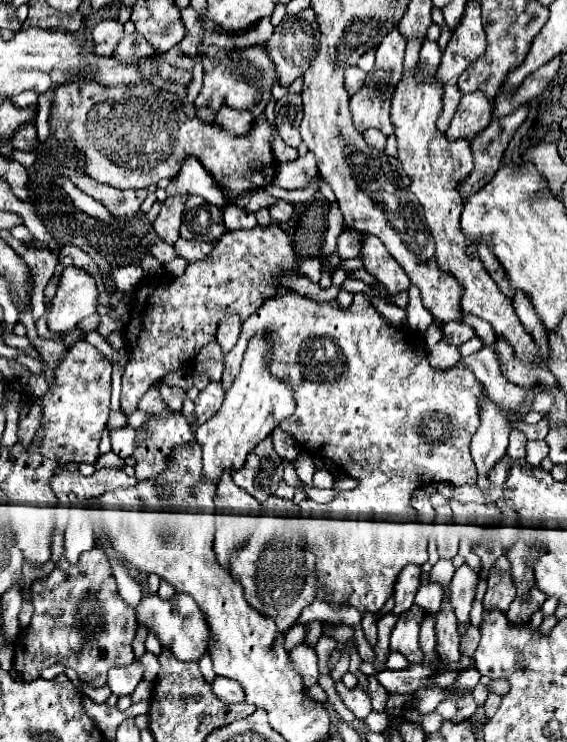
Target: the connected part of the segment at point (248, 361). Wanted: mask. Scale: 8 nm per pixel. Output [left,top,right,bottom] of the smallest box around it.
[196,337,296,485]

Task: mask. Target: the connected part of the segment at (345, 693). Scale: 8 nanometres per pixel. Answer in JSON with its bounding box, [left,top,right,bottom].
[336,683,372,719]

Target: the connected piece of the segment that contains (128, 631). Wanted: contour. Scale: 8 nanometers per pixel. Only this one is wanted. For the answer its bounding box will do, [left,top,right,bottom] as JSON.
[14,549,138,687]

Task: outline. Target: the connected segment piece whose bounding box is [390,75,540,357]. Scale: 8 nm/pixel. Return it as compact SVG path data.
M416 75L402 77L392 99L390 119L394 125L394 135L398 139L398 161L404 173L412 179L410 189L424 207L428 229L436 241L436 263L440 269L452 273L460 283L464 283L464 311L488 321L496 335L506 339L514 353L520 353L520 357L540 357L538 345L532 341L532 337L528 337L524 325L520 325L520 319L514 313L512 299L508 299L498 289L498 285L484 269L482 261L478 257L468 257L466 253L466 237L460 231L460 213L464 209L464 199L456 189L470 175L474 157L468 141L448 141L446 135L440 135L440 131L436 129L436 117L440 117L442 107L440 85L436 85L434 79L436 77L416 81Z

